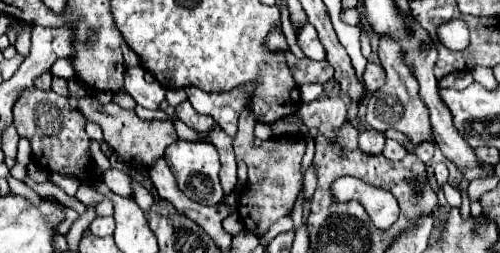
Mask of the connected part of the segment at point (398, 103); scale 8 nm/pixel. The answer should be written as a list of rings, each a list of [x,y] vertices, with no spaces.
[[[391,37],[379,39],[379,61],[381,67],[387,71],[387,83],[367,99],[367,123],[381,132],[393,127],[405,133],[413,141],[413,145],[419,145],[421,141],[433,141],[433,129],[429,127],[429,109],[425,109],[419,97],[413,69],[405,65],[405,53],[401,53],[401,47],[397,47]]]

